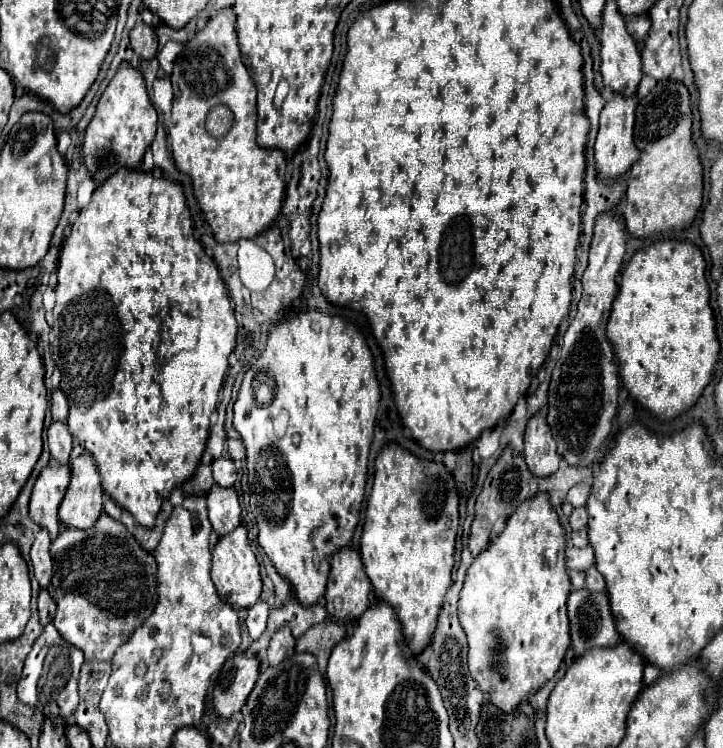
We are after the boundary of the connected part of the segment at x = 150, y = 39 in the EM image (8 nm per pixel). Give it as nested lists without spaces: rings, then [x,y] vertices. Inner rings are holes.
[[[137,21],[137,25],[129,33],[131,47],[141,59],[153,59],[157,55],[157,35],[151,25]]]

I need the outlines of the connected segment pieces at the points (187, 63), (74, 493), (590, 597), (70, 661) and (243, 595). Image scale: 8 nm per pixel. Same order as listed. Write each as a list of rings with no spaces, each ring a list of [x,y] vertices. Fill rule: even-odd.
[[[225,7],[217,11],[215,17],[207,21],[207,25],[193,35],[185,43],[185,51],[179,53],[173,73],[173,111],[171,111],[171,123],[169,123],[169,139],[171,139],[171,151],[177,169],[187,173],[193,181],[195,197],[199,199],[199,205],[205,213],[205,221],[209,223],[215,239],[219,243],[239,241],[239,239],[253,239],[261,231],[265,231],[281,213],[283,197],[285,197],[285,153],[279,149],[265,149],[257,145],[257,107],[255,107],[255,95],[257,89],[249,77],[247,67],[241,61],[241,51],[237,45],[237,33],[235,33],[235,13],[231,7]],[[225,103],[233,115],[233,127],[231,131],[221,139],[209,139],[205,131],[205,117],[211,107]]]
[[[89,453],[71,461],[71,483],[59,507],[59,521],[65,527],[89,529],[103,513],[103,487],[95,461]]]
[[[587,589],[571,591],[567,599],[567,613],[575,655],[583,655],[595,645],[613,647],[621,639],[605,593],[589,593]]]
[[[49,623],[41,637],[35,641],[27,661],[23,675],[17,685],[17,695],[19,701],[25,703],[27,707],[39,709],[45,719],[61,719],[65,725],[75,723],[75,711],[79,705],[79,673],[83,665],[83,653],[63,641],[63,637],[57,633],[53,623]]]
[[[239,525],[233,533],[219,539],[213,549],[213,565],[211,565],[211,579],[217,587],[219,597],[233,605],[233,607],[251,607],[257,603],[261,595],[261,577],[259,577],[259,563],[247,539],[245,525]]]

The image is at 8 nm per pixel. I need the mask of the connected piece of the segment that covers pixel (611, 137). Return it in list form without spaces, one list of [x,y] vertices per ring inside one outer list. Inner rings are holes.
[[[613,93],[611,99],[601,109],[599,119],[599,133],[595,141],[595,163],[597,171],[603,177],[621,177],[629,171],[633,161],[637,161],[637,147],[633,145],[633,123],[635,123],[635,107],[637,107],[637,93],[621,95]]]

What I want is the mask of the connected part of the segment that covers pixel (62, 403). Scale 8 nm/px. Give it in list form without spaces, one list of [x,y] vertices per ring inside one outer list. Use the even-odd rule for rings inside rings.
[[[55,389],[55,393],[53,393],[53,405],[51,405],[51,413],[53,413],[53,421],[67,421],[67,417],[69,417],[69,409],[67,409],[67,399],[65,399],[65,395],[59,391],[59,389]]]

